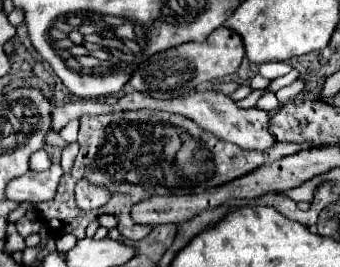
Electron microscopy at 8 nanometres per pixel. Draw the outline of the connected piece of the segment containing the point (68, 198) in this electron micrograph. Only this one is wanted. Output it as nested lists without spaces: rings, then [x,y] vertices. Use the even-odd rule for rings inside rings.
[[[135,111],[135,113],[113,113],[113,115],[81,117],[77,143],[79,143],[79,155],[75,159],[75,165],[73,165],[71,173],[61,177],[57,195],[51,201],[45,201],[45,203],[37,205],[37,211],[41,213],[43,219],[47,219],[49,231],[51,231],[53,237],[59,237],[59,235],[69,231],[69,233],[75,233],[81,239],[81,237],[85,237],[85,229],[91,223],[91,219],[95,219],[95,215],[85,215],[85,211],[81,211],[75,205],[73,189],[75,189],[75,183],[83,177],[87,177],[91,183],[105,185],[111,191],[111,201],[101,207],[103,213],[115,213],[115,217],[127,219],[127,223],[133,223],[133,221],[129,221],[129,209],[135,201],[141,201],[149,195],[201,193],[201,191],[207,191],[207,189],[217,187],[221,183],[227,183],[231,179],[243,177],[245,173],[251,173],[253,169],[257,169],[259,165],[273,163],[273,161],[277,161],[285,155],[291,155],[291,153],[303,149],[303,145],[275,143],[267,151],[245,151],[245,149],[239,149],[237,145],[215,139],[213,133],[207,133],[207,131],[199,129],[191,119],[187,119],[183,115],[161,113],[161,111]]]

